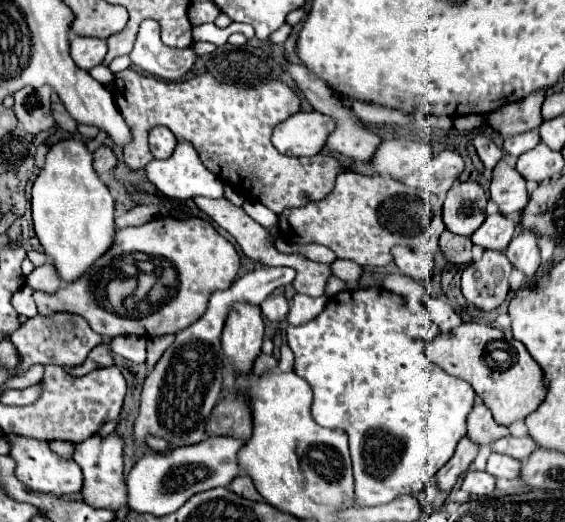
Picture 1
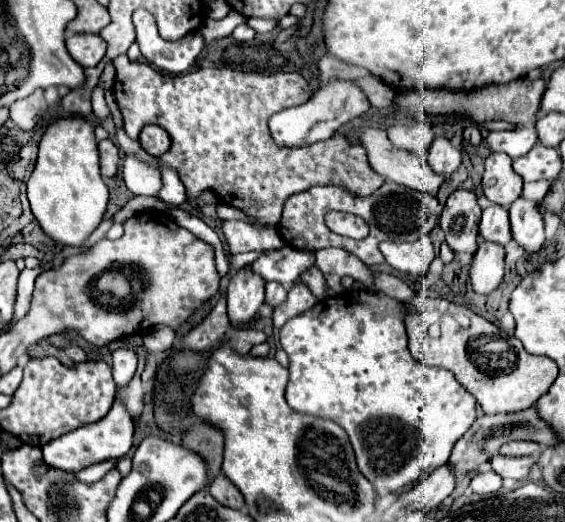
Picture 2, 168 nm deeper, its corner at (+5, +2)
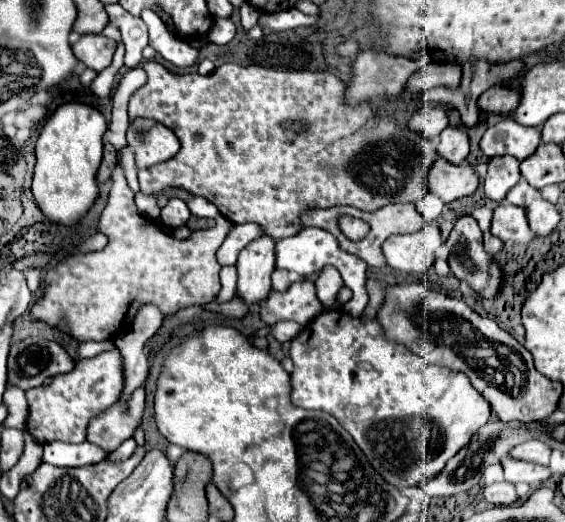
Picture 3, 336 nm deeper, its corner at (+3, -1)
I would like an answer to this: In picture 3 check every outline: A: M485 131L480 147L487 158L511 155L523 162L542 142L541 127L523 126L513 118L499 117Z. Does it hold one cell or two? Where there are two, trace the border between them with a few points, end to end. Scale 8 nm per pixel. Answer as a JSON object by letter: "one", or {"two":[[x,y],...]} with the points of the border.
{"A":"one"}

